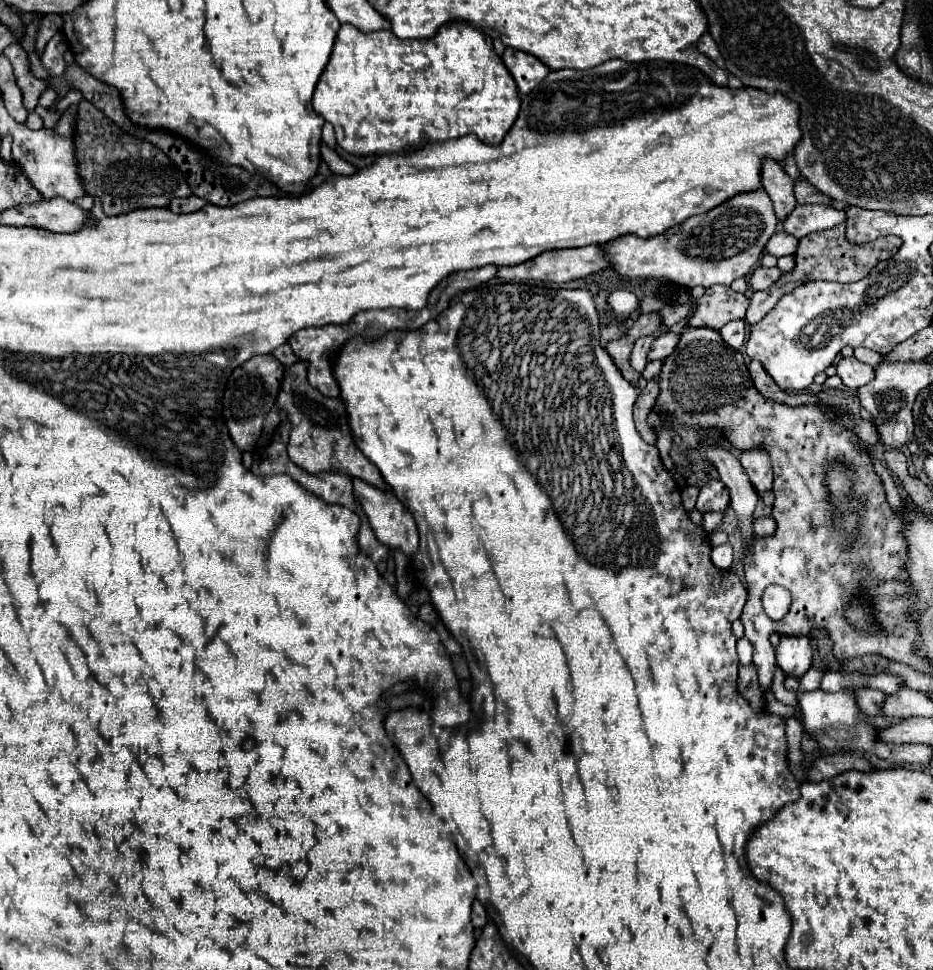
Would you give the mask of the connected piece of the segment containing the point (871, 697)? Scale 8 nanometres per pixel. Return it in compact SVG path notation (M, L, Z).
M860 687L860 689L854 691L854 697L856 697L856 703L858 703L862 713L866 713L866 715L882 715L880 705L886 699L886 693L878 691L878 689Z

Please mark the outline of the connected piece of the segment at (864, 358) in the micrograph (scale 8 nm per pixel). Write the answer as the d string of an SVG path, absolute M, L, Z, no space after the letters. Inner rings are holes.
M862 347L854 349L854 357L856 357L858 361L862 361L862 363L872 365L872 367L876 367L876 365L880 363L880 359L882 359L880 353L876 353L876 351L872 351L872 349L862 349Z

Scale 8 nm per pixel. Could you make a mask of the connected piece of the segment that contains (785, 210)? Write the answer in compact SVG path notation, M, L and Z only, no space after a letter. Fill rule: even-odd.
M764 159L762 161L762 185L774 203L776 217L784 221L786 215L796 207L796 199L792 191L794 181L790 179L790 175L784 171L784 167L778 161Z

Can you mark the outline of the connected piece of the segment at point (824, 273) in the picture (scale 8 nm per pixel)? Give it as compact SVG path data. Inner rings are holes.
M840 223L838 227L826 229L826 231L818 231L818 233L810 233L806 237L800 239L798 249L794 253L796 259L796 267L794 271L790 271L788 275L782 275L770 289L766 291L758 291L752 293L750 297L750 307L746 311L744 321L748 325L758 323L770 309L776 307L776 303L780 301L782 295L790 293L794 287L806 283L806 281L814 281L814 279L822 279L822 281L838 281L838 283L852 283L852 281L860 281L862 277L866 277L870 273L872 267L876 267L880 261L892 257L898 247L902 245L902 241L898 241L896 237L888 235L882 237L878 241L870 241L870 243L850 243L846 239L846 223Z

